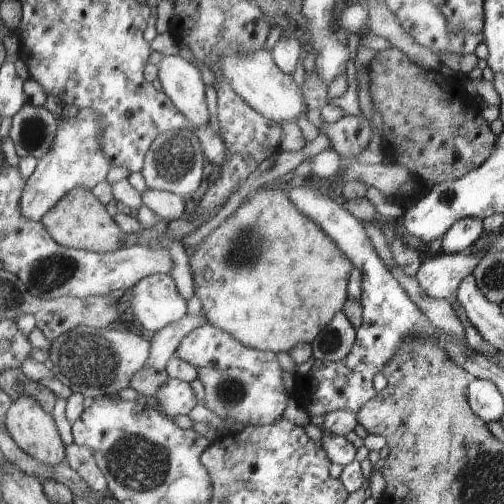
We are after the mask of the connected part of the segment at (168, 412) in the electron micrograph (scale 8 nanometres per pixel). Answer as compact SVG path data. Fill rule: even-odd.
M167 378L154 398L160 402L158 411L168 418L188 414L198 404L198 398L194 395L190 383L178 379Z

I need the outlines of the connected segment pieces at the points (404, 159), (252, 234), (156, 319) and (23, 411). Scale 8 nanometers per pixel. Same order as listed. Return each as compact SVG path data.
M396 47L377 52L368 64L368 70L372 108L380 112L384 121L381 148L391 162L408 167L421 181L437 185L442 181L462 178L492 154L497 136L491 132L490 125L481 115L482 98L478 94L468 93L460 77L443 75L441 70L419 67Z
M276 185L273 188L260 189L252 198L246 198L236 211L227 217L211 234L192 248L194 252L189 256L188 262L193 274L195 295L203 304L202 312L208 317L208 323L230 333L245 347L252 347L261 351L288 352L297 344L308 343L316 338L320 331L326 330L327 324L343 310L348 299L347 284L353 271L350 259L340 250L340 247L324 232L324 229L307 214L304 214L289 198L286 188Z
M169 273L147 276L139 280L127 293L130 298L134 321L139 322L150 334L164 328L167 324L180 320L186 315L187 300L179 293L175 280Z
M21 396L14 400L3 418L3 426L16 446L29 457L52 466L65 462L65 444L60 439L54 418L37 403L35 398Z

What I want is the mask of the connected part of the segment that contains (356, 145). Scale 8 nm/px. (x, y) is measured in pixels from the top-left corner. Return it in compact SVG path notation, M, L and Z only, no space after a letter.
M364 113L344 115L338 122L320 124L339 156L352 158L362 152L372 140L373 123Z

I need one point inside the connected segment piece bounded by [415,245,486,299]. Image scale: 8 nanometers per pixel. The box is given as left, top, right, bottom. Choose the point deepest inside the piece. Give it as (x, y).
(439, 275)

